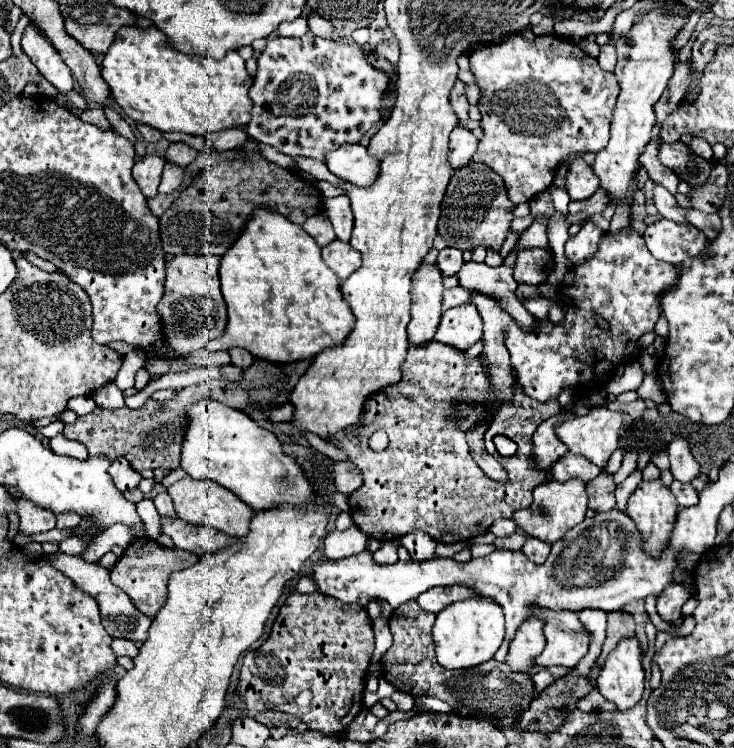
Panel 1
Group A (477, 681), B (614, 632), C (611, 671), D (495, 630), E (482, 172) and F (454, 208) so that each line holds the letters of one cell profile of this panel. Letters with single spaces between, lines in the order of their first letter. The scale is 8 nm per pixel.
A
B
C
D
E F

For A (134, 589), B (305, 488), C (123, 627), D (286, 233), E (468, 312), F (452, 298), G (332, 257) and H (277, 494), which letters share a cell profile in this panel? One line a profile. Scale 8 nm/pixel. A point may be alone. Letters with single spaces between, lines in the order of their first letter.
A
B H
C
D
E
F
G

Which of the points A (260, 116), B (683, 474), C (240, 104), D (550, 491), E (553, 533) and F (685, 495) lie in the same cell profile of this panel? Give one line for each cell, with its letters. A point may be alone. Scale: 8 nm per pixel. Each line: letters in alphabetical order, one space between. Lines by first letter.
A
B
C
D E
F

